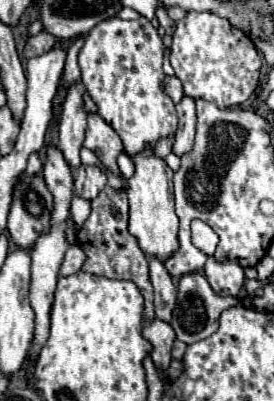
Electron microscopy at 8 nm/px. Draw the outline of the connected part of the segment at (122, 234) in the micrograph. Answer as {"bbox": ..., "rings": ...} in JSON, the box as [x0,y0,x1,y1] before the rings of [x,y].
{"bbox":[77,167,155,321],"rings":[[[103,167],[107,175],[107,185],[103,191],[99,191],[97,199],[91,201],[91,215],[85,221],[85,227],[77,235],[77,243],[83,247],[87,261],[83,265],[83,271],[93,273],[93,275],[103,275],[103,277],[113,277],[113,279],[125,279],[133,281],[143,299],[145,299],[145,321],[151,321],[155,317],[153,313],[153,287],[149,281],[149,267],[147,267],[147,257],[141,251],[137,239],[127,231],[127,219],[129,219],[129,203],[127,203],[127,193],[125,193],[125,179],[121,175],[115,175]]]}

